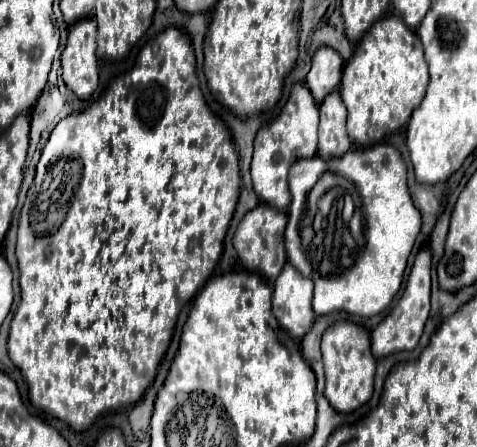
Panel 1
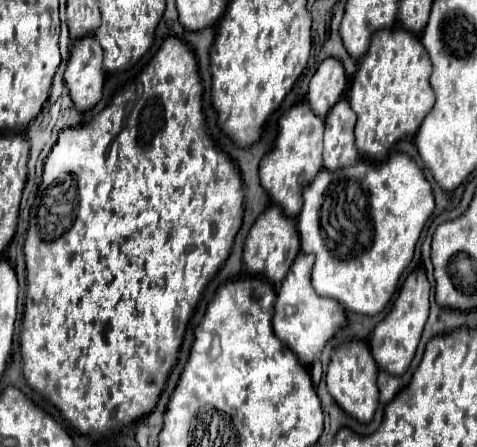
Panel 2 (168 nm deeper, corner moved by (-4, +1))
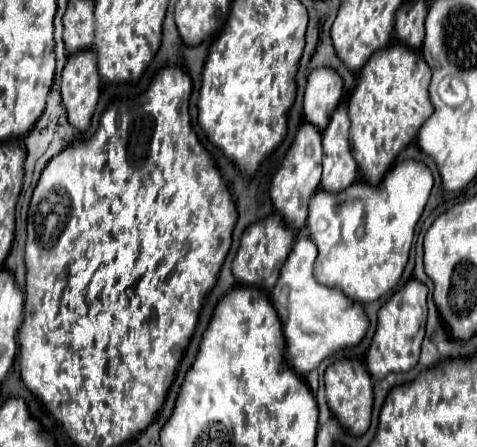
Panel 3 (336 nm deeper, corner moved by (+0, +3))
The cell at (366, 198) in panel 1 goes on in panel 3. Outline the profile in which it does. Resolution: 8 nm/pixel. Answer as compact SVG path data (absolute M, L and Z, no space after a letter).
M401 161L385 175L381 185L377 187L359 181L357 185L351 185L345 193L341 193L341 197L333 197L331 193L319 189L309 205L309 221L307 221L307 235L315 241L319 249L315 261L317 281L325 287L339 289L343 295L359 303L371 303L389 293L399 283L399 277L407 265L415 225L427 205L431 187L433 175L425 163Z

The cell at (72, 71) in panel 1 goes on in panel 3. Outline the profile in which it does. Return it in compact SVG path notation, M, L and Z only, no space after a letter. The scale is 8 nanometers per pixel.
M79 51L69 55L61 73L61 101L67 111L69 123L87 131L101 91L101 79L97 73L97 61L93 51Z

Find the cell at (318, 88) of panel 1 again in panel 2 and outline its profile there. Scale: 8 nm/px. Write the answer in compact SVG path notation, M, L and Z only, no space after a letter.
M327 57L317 67L315 75L309 81L307 101L319 117L325 117L329 109L337 103L337 99L343 97L345 87L347 87L347 77L343 63L335 57Z

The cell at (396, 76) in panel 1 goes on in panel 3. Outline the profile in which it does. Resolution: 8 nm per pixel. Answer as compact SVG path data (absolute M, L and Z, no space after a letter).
M391 45L373 53L373 57L361 69L357 87L349 97L349 119L351 119L351 153L357 161L363 181L379 185L393 167L397 155L417 137L421 125L433 113L429 97L431 69L421 61L421 55L409 51L405 45Z

